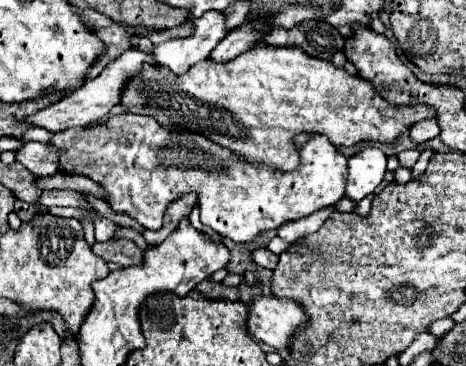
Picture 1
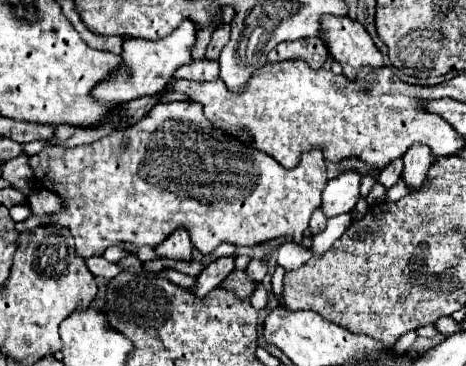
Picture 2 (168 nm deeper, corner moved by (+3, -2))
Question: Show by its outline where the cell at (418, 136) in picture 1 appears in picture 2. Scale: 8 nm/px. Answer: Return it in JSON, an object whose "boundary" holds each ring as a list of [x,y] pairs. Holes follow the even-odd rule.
{"boundary":[[[412,145],[410,151],[402,157],[404,169],[402,169],[402,181],[408,187],[408,193],[418,193],[422,183],[426,181],[428,169],[432,165],[432,153],[426,145]]]}

